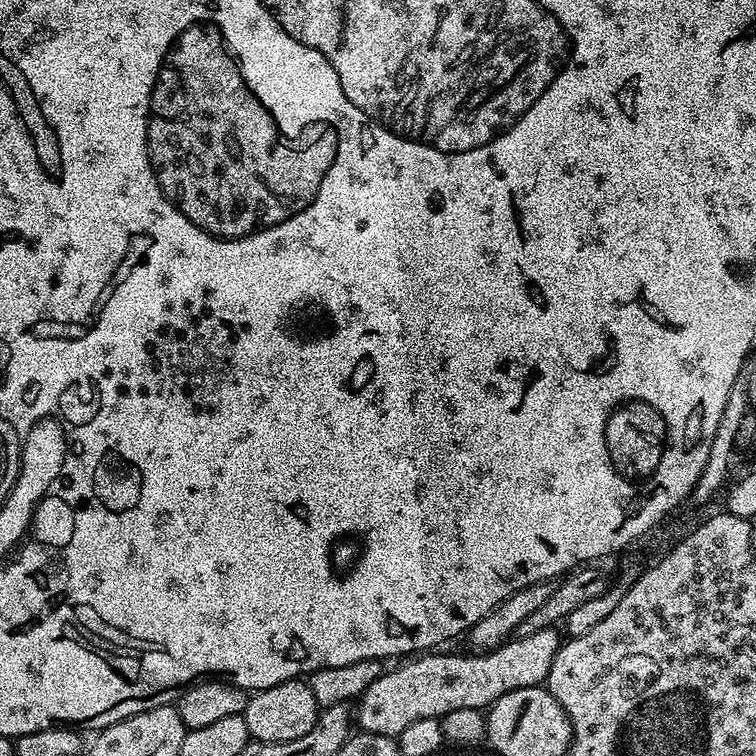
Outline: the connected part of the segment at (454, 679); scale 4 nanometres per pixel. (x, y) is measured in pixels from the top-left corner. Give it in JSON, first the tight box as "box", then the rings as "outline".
{"box":[354,627,562,738],"outline":[[[550,627],[529,637],[509,638],[498,648],[472,654],[476,656],[424,654],[409,659],[401,663],[404,664],[401,668],[385,671],[363,692],[354,708],[355,723],[361,732],[396,738],[406,726],[410,726],[410,722],[439,718],[450,710],[484,710],[510,690],[543,685],[562,643],[562,636],[556,631],[555,627]]]}

